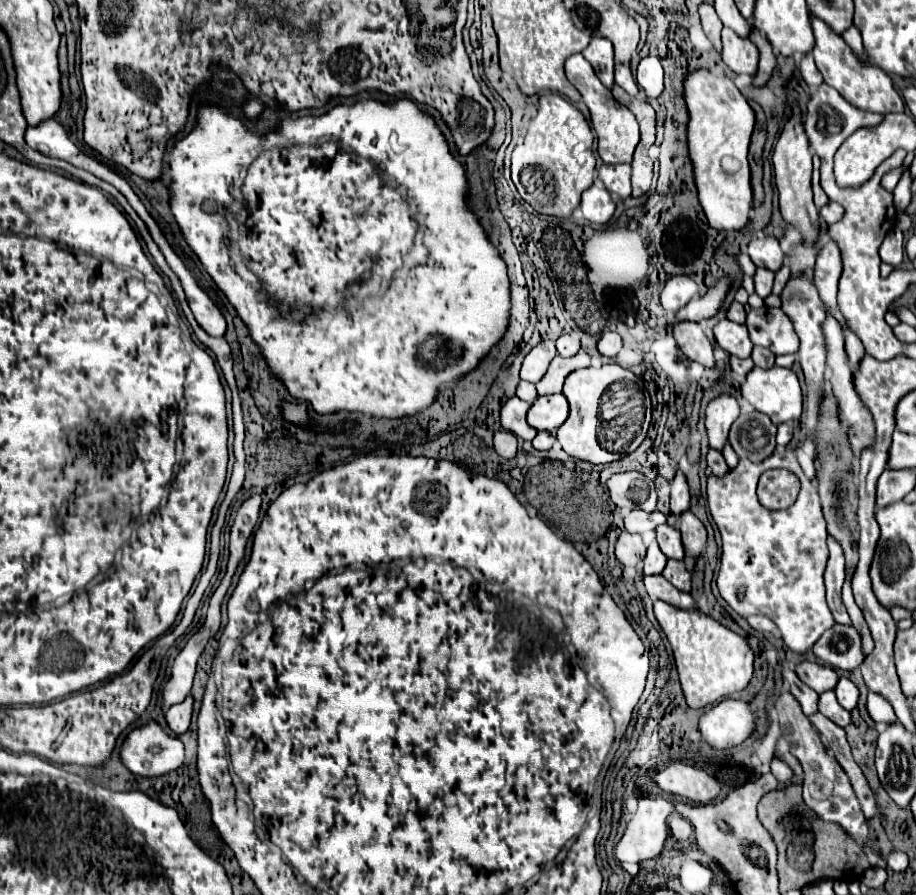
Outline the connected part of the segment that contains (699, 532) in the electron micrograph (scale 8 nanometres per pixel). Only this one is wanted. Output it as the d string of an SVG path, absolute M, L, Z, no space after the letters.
M685 510L683 514L679 514L679 532L683 536L683 546L687 550L687 558L695 560L703 552L705 542L707 542L705 526L691 510Z

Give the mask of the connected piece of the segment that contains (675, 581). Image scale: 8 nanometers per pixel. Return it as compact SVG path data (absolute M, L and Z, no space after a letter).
M669 560L665 570L661 572L675 588L679 588L681 592L689 592L691 590L691 574L685 566L683 560Z

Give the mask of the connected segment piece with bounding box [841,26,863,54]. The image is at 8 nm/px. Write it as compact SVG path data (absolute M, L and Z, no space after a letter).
M851 26L851 28L847 28L843 34L843 40L857 52L857 54L863 54L863 42L861 42L861 34L859 34L859 30L855 28L855 26Z

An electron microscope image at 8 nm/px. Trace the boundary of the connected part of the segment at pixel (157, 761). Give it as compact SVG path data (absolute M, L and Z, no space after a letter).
M149 720L125 736L119 758L137 776L161 776L183 764L183 744L177 736L163 732L155 720Z

